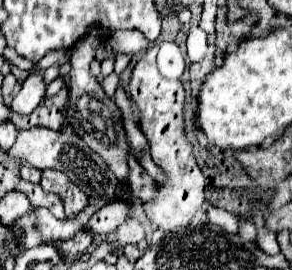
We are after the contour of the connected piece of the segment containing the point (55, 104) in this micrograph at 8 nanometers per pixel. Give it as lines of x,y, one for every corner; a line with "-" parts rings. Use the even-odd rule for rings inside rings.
62,87
54,97
46,97
30,115
22,117
22,125
42,125
52,131
60,131
64,123
64,107
68,101
68,89

